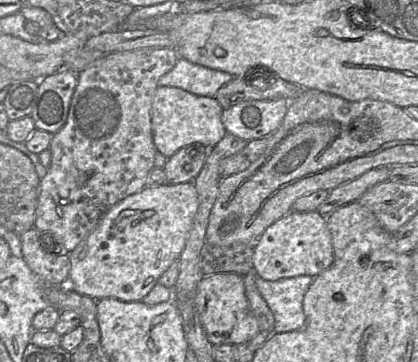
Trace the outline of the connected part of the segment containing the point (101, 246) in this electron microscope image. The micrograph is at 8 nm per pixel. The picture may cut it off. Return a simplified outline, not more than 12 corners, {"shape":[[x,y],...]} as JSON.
{"shape":[[193,182],[113,205],[69,253],[67,285],[143,300],[179,260]]}

